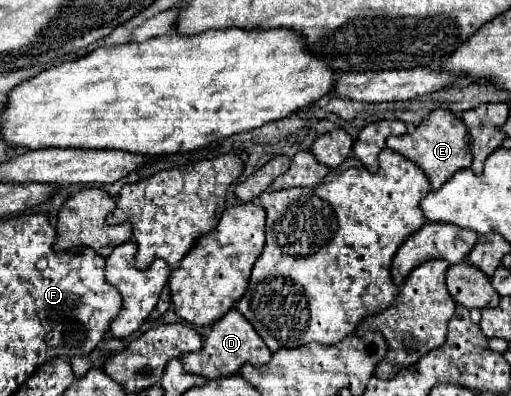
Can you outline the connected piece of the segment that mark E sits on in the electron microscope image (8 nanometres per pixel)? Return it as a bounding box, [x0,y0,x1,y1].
[387,110,471,190]

